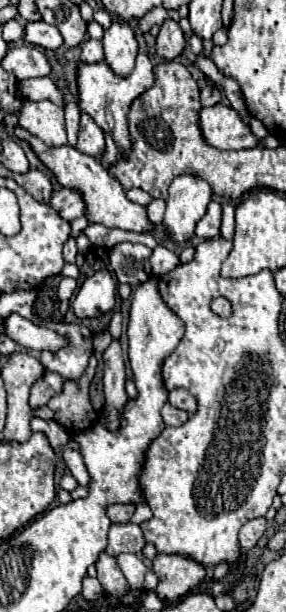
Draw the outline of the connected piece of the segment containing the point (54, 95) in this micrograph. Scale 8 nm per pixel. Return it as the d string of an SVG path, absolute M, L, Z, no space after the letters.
M49 76L43 78L29 78L29 80L21 80L17 84L19 88L19 96L31 102L39 102L39 100L51 100L53 104L57 104L59 108L65 108L65 100L61 90L55 86L55 82Z

